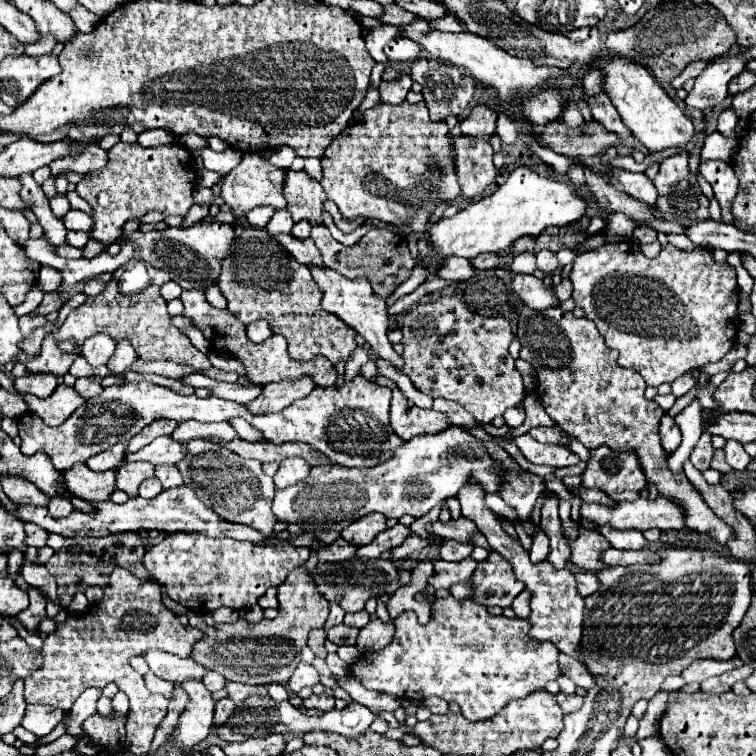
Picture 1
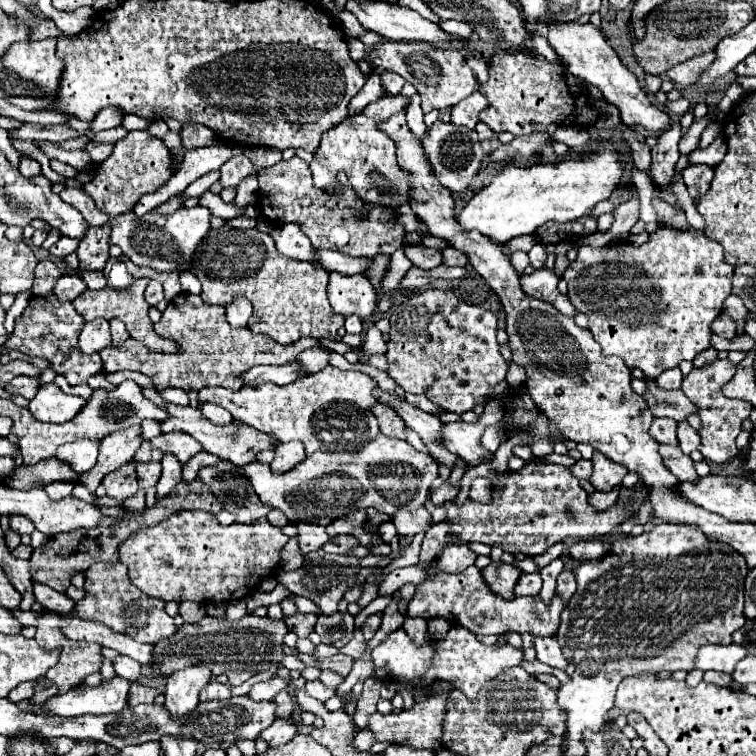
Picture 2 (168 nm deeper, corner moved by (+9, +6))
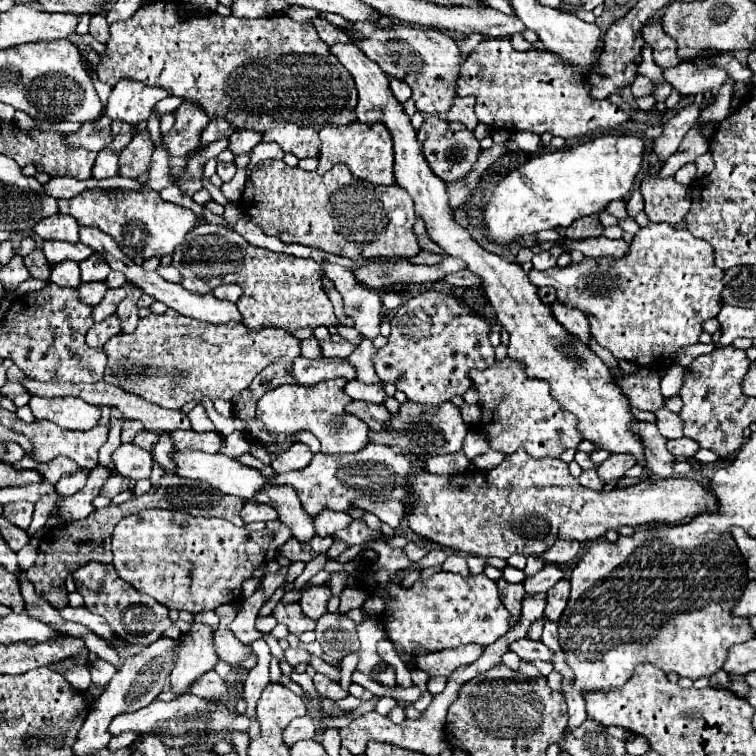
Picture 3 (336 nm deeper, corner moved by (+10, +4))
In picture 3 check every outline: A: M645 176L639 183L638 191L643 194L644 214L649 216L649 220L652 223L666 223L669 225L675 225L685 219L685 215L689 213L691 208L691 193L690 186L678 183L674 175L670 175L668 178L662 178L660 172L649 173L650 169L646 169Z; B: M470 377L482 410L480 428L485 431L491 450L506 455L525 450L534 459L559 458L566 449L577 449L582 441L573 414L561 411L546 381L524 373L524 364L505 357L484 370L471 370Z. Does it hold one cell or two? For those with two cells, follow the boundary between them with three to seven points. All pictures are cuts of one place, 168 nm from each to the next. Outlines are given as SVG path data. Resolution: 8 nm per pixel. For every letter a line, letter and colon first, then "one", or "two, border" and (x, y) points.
A: one
B: one

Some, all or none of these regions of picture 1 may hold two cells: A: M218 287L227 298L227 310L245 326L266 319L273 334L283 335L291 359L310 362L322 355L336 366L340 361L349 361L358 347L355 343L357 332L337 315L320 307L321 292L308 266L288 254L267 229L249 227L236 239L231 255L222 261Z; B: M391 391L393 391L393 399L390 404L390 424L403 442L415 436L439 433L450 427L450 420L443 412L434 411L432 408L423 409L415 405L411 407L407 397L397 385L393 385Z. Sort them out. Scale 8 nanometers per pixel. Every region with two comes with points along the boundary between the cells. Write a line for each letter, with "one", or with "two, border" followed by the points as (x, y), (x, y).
A: one
B: one

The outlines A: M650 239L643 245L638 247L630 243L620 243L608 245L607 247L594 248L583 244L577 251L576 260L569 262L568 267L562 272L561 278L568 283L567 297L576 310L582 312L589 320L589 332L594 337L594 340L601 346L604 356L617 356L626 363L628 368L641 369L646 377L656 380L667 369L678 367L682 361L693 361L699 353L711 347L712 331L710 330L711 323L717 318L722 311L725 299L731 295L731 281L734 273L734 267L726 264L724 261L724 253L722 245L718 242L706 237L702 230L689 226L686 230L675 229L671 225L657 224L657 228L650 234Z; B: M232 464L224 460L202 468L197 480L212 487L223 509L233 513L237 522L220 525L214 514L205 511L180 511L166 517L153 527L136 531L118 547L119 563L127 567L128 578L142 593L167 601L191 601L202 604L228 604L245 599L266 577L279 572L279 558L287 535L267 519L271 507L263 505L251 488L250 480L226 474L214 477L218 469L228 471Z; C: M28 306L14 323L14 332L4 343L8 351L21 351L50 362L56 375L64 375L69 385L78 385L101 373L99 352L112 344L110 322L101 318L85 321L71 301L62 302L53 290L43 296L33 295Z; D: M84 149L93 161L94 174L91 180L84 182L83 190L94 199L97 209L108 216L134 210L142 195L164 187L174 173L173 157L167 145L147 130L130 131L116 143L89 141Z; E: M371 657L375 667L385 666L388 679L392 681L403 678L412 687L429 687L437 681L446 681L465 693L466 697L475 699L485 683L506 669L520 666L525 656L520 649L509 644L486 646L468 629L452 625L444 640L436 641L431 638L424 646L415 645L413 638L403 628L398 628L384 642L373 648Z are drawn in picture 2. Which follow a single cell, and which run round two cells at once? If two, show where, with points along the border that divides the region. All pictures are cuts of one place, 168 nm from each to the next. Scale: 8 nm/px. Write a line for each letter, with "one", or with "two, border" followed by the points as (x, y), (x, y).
A: one
B: two, border (266, 517), (258, 517), (251, 523), (236, 522)
C: two, border (86, 321), (79, 332), (78, 346), (86, 354), (98, 353)
D: two, border (115, 143), (107, 159), (94, 165)
E: one

